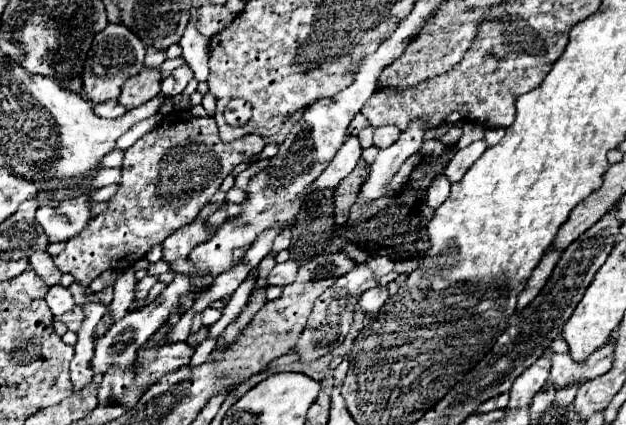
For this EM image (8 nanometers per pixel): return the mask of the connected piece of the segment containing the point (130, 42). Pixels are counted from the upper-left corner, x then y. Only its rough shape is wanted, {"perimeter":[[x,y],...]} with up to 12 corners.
{"perimeter":[[123,24],[91,44],[83,90],[115,100],[143,70],[145,44]]}

